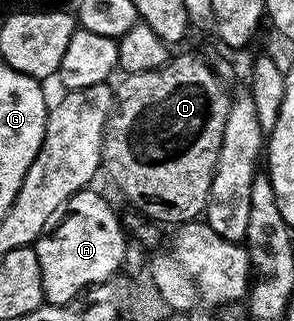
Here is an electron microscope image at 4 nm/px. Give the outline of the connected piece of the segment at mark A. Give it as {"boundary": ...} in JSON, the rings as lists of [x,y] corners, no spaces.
{"boundary":[[[92,188],[79,190],[68,201],[63,217],[34,243],[38,268],[42,272],[45,303],[66,305],[75,302],[89,288],[112,278],[119,271],[116,269],[125,265],[124,238],[126,230],[115,208],[102,195],[95,194]]]}

